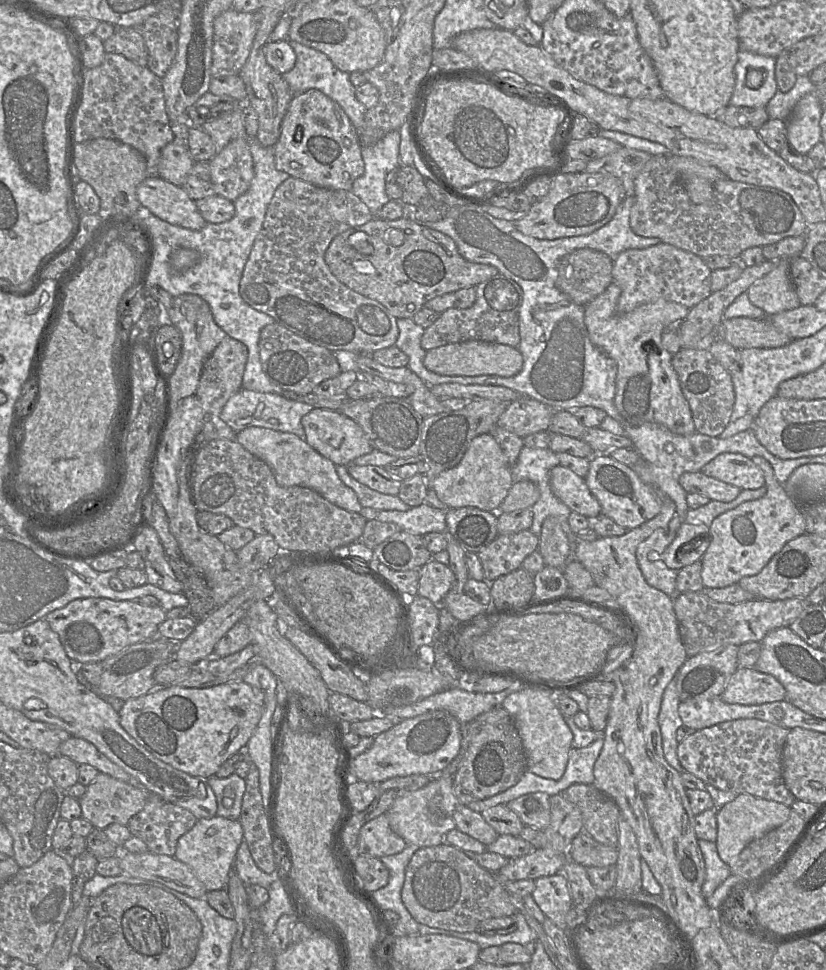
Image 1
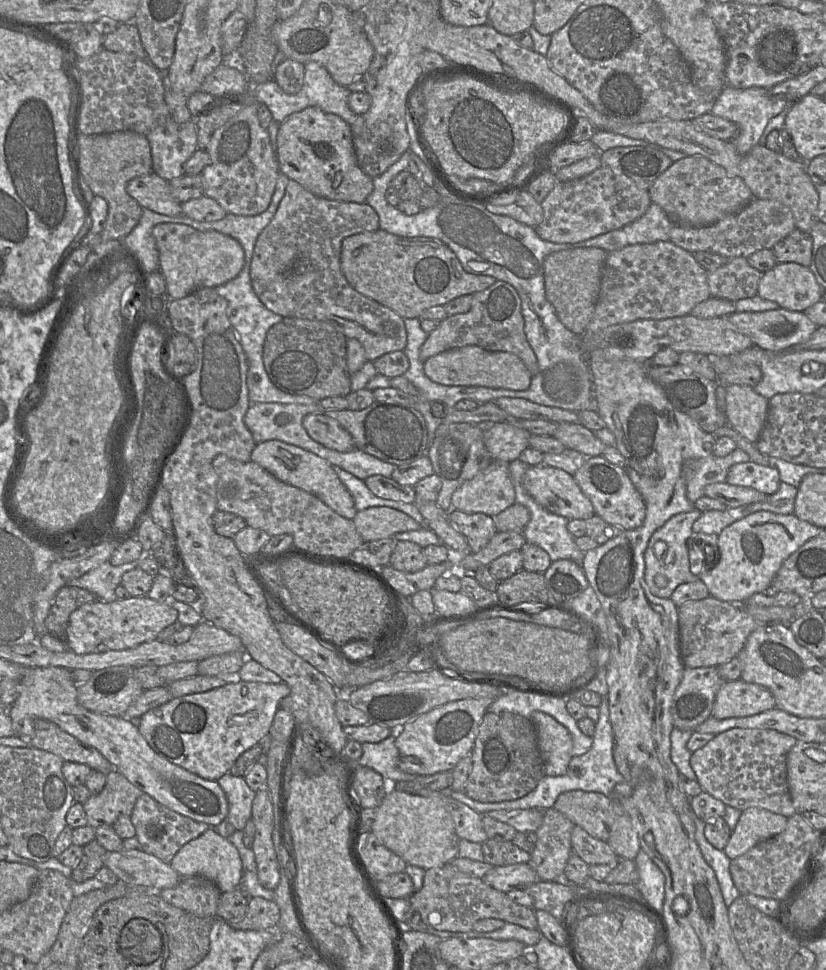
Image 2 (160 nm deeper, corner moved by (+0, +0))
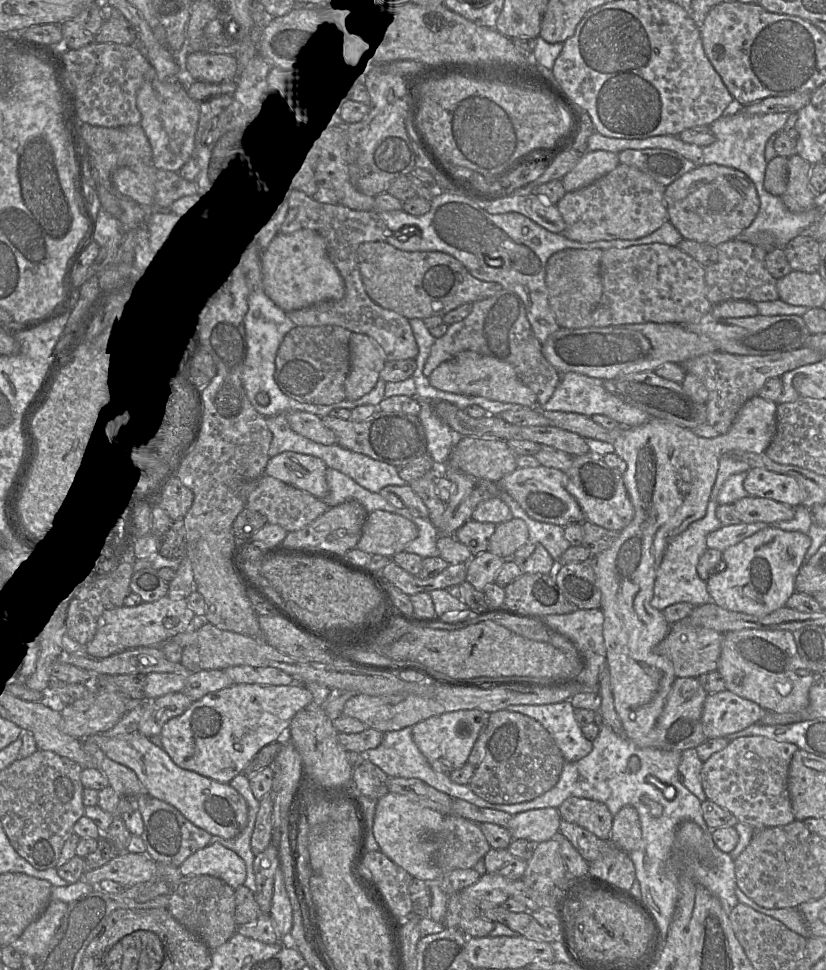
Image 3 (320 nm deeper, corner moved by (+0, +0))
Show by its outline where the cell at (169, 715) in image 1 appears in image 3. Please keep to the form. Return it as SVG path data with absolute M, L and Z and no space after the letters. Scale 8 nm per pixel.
M297 682L284 686L233 684L192 702L183 714L166 722L159 736L160 745L182 769L229 784L236 775L242 773L261 748L276 741L282 745L291 740L289 726L292 718L312 699L313 695L307 687Z

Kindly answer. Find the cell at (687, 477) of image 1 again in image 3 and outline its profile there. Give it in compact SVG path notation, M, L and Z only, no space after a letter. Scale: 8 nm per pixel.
M750 495L737 500L733 506L741 522L769 524L792 519L795 508L773 499Z

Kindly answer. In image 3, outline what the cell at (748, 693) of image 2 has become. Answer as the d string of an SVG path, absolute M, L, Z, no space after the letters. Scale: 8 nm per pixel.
M728 689L708 694L702 712L703 732L707 739L725 737L759 723L766 711Z

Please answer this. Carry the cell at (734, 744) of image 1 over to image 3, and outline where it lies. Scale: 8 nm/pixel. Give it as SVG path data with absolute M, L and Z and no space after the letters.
M743 736L703 762L701 782L707 798L756 829L784 826L796 818L789 793L789 768L796 744L765 736Z

